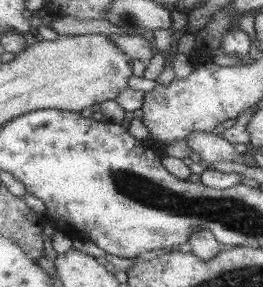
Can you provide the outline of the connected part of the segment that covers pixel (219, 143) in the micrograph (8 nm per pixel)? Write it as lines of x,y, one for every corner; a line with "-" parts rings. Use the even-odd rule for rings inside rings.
194,131
186,137
185,143
193,153
199,155
205,167
218,161
237,162
242,157
242,154
235,152
233,144
225,141
221,135

